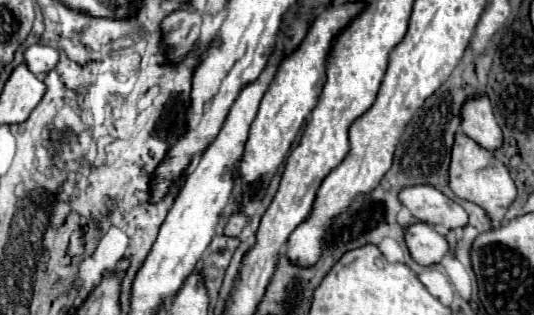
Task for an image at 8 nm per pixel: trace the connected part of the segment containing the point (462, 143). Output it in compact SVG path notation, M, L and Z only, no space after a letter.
M457 133L457 141L453 145L451 167L449 167L449 187L457 197L479 205L489 215L489 219L495 223L505 217L507 207L517 197L517 187L507 167L501 161L497 161L493 153L481 149L473 139L469 139L463 133Z

